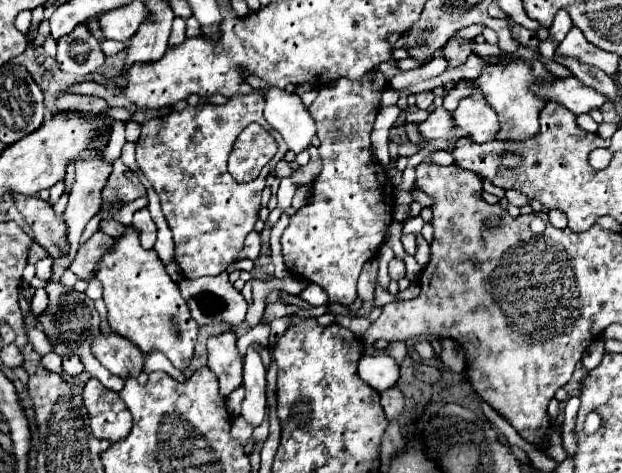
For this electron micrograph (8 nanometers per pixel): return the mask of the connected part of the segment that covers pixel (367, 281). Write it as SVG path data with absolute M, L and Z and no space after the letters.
M372 259L370 263L364 265L360 279L358 279L358 295L362 299L362 307L358 311L360 317L366 317L370 313L370 305L374 299L374 281L376 281L376 273L378 273L378 261Z

